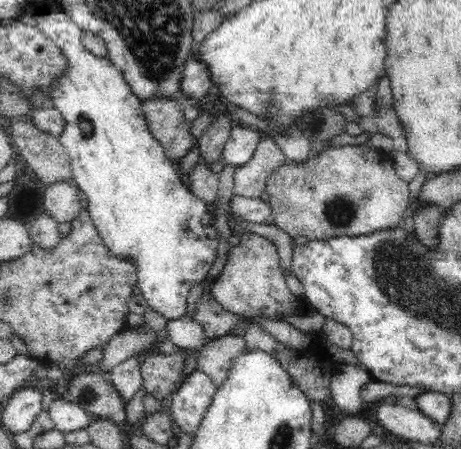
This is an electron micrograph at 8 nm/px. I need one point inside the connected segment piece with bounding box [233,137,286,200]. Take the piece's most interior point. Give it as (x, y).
(250, 180)

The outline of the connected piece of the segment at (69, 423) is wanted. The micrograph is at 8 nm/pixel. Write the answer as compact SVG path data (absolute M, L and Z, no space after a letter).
M63 397L55 398L50 403L47 413L53 420L54 428L63 433L87 428L91 421L91 415L80 405L67 401Z

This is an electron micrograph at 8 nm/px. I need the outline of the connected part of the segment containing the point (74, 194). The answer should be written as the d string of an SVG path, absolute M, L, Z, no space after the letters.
M58 181L46 187L44 204L46 214L60 223L70 223L82 210L81 190L77 184Z

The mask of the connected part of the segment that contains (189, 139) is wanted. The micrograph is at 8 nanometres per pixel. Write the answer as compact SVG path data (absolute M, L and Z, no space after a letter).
M158 98L142 104L149 131L162 145L169 162L177 167L192 148L199 146L199 138L192 135L192 123L185 119L181 102Z

